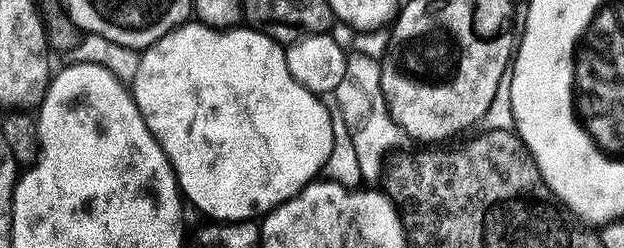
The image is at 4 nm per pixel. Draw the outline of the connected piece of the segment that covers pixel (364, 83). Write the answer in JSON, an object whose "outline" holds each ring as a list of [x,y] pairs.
{"outline":[[[351,52],[347,59],[346,72],[332,96],[341,108],[342,119],[345,120],[346,129],[350,133],[351,143],[354,145],[354,152],[357,153],[358,167],[361,168],[363,182],[374,185],[383,176],[385,157],[392,151],[403,150],[411,142],[411,137],[402,127],[398,127],[396,121],[388,111],[388,104],[381,91],[381,71],[379,60],[370,58],[358,52]]]}

